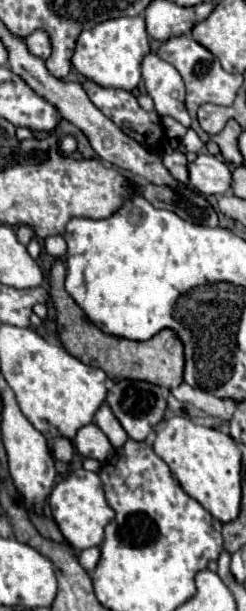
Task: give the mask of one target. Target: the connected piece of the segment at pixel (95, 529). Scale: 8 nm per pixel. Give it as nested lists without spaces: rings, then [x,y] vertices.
[[[76,469],[62,483],[58,483],[54,487],[48,501],[52,507],[54,521],[58,523],[62,535],[68,539],[70,545],[74,545],[78,549],[88,549],[88,547],[102,543],[104,527],[108,521],[112,521],[114,509],[106,503],[106,497],[102,491],[102,481],[96,473],[86,471],[86,469]]]

